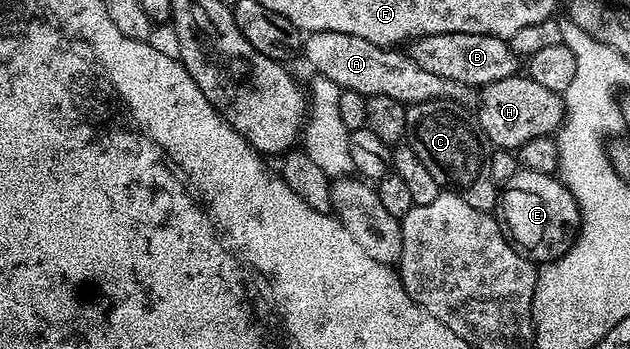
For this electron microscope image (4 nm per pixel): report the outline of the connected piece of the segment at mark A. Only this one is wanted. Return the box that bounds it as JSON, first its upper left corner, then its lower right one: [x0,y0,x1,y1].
[301,31,477,107]

